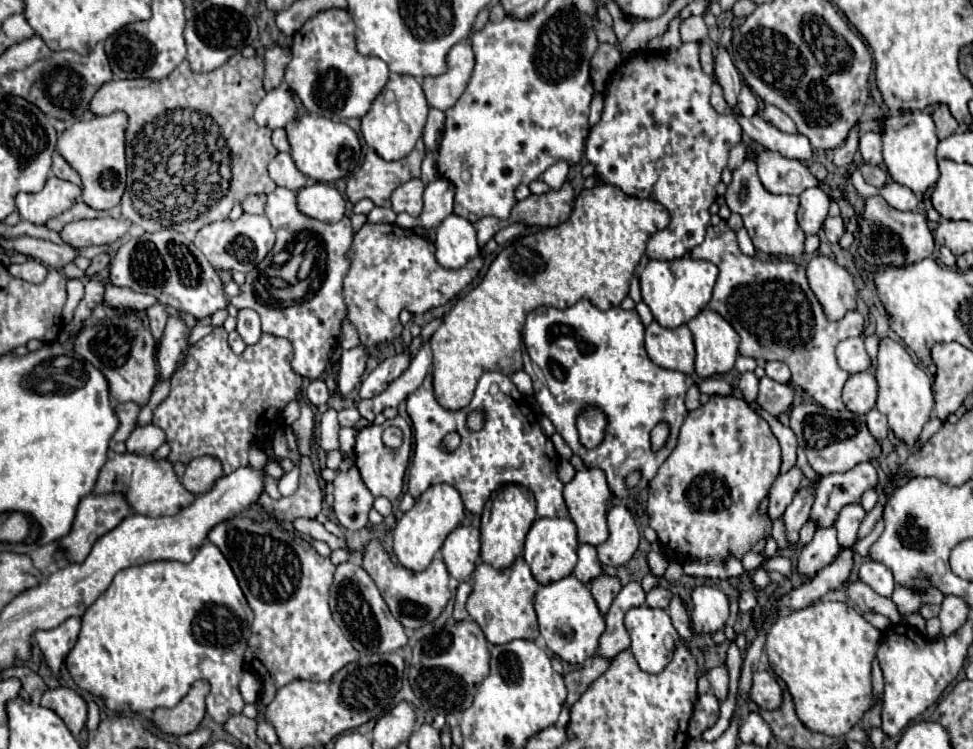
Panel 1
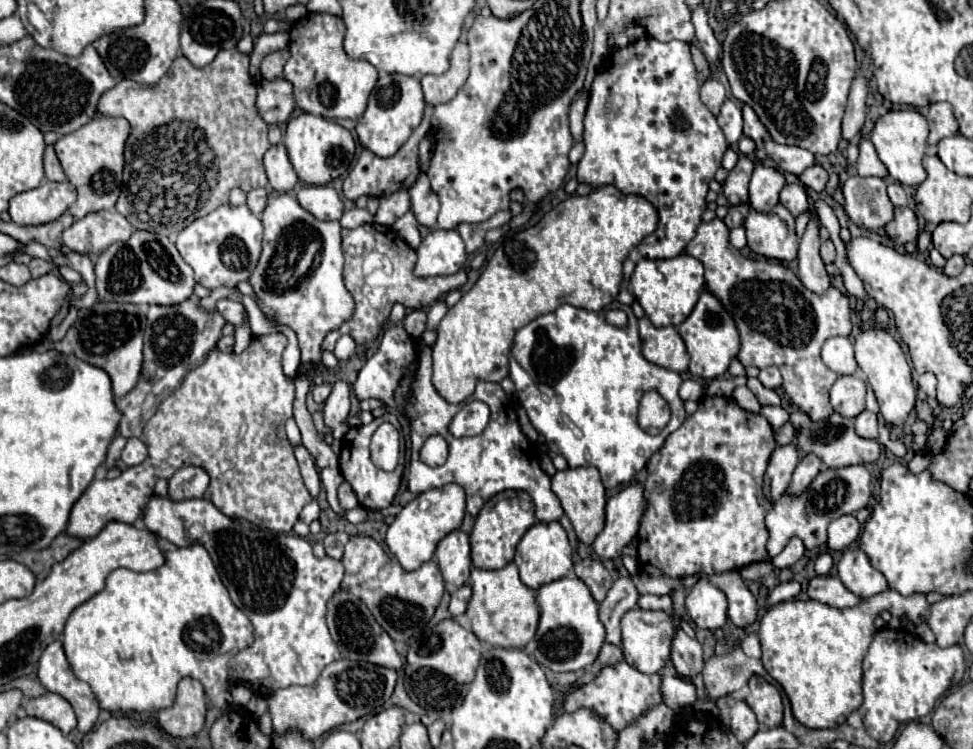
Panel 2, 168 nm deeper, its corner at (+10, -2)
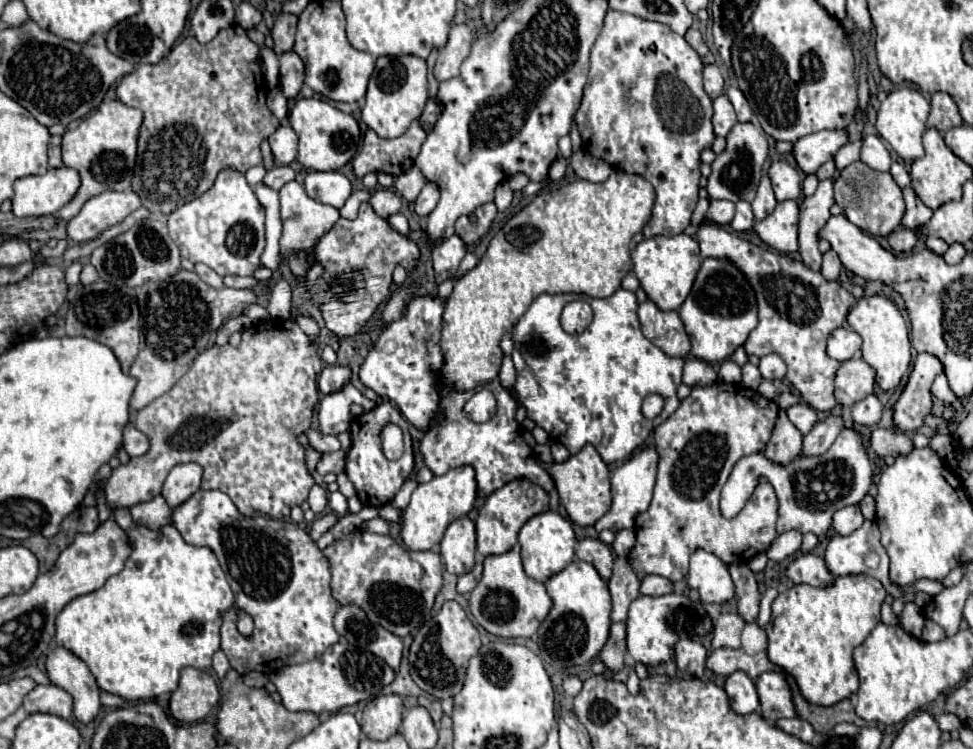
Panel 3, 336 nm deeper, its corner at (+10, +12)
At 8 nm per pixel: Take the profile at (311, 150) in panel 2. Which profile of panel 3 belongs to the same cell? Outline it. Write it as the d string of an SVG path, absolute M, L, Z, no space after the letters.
M300 97L290 109L288 119L300 139L296 159L302 167L314 171L338 171L354 157L360 141L360 127L352 115L342 113L340 109L332 107L330 103L318 97L310 97L310 99Z

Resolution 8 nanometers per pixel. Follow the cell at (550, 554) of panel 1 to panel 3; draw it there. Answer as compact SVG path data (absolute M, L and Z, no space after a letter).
M544 511L540 515L534 515L518 533L518 541L522 545L522 563L528 577L546 583L552 575L560 573L566 565L574 561L574 549L576 549L576 535L572 529L572 523L564 519L560 513Z

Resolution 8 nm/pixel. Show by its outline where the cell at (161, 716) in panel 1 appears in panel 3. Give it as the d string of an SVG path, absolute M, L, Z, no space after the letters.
M184 667L180 685L170 697L170 711L178 721L194 723L204 719L220 701L216 679L208 671Z

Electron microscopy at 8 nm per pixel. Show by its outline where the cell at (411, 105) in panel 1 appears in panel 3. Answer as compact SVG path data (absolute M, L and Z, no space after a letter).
M414 55L402 57L380 57L376 69L370 77L366 91L366 101L362 107L362 121L376 131L380 137L400 137L414 119L422 115L428 101L428 81L426 81L426 61Z

